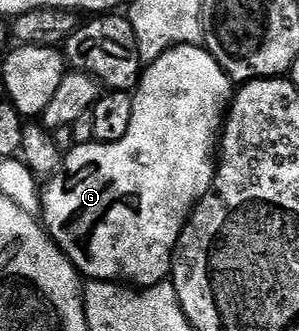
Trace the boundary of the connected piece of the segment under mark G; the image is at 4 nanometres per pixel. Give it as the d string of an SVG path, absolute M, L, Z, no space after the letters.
M205 46L173 47L168 53L161 55L157 61L149 64L143 70L142 78L133 92L132 125L128 134L121 141L115 143L78 143L64 155L62 171L45 184L42 191L42 210L40 219L49 236L58 244L58 248L65 253L70 262L78 268L79 272L90 281L121 281L126 285L133 285L138 289L155 287L171 274L172 256L174 247L178 243L180 233L190 221L190 214L194 212L198 201L203 199L214 184L216 170L216 148L220 143L220 132L224 126L224 113L229 112L231 102L236 90L235 84L229 75L222 70L222 66L210 56Z

